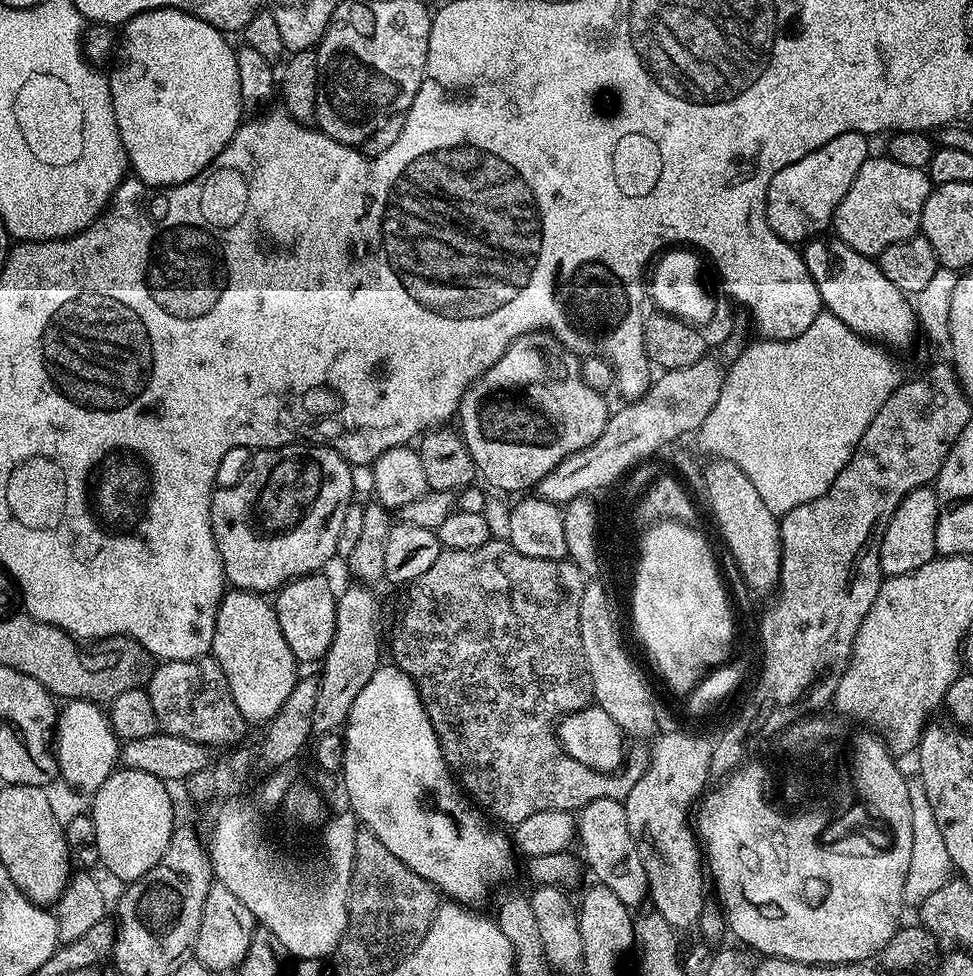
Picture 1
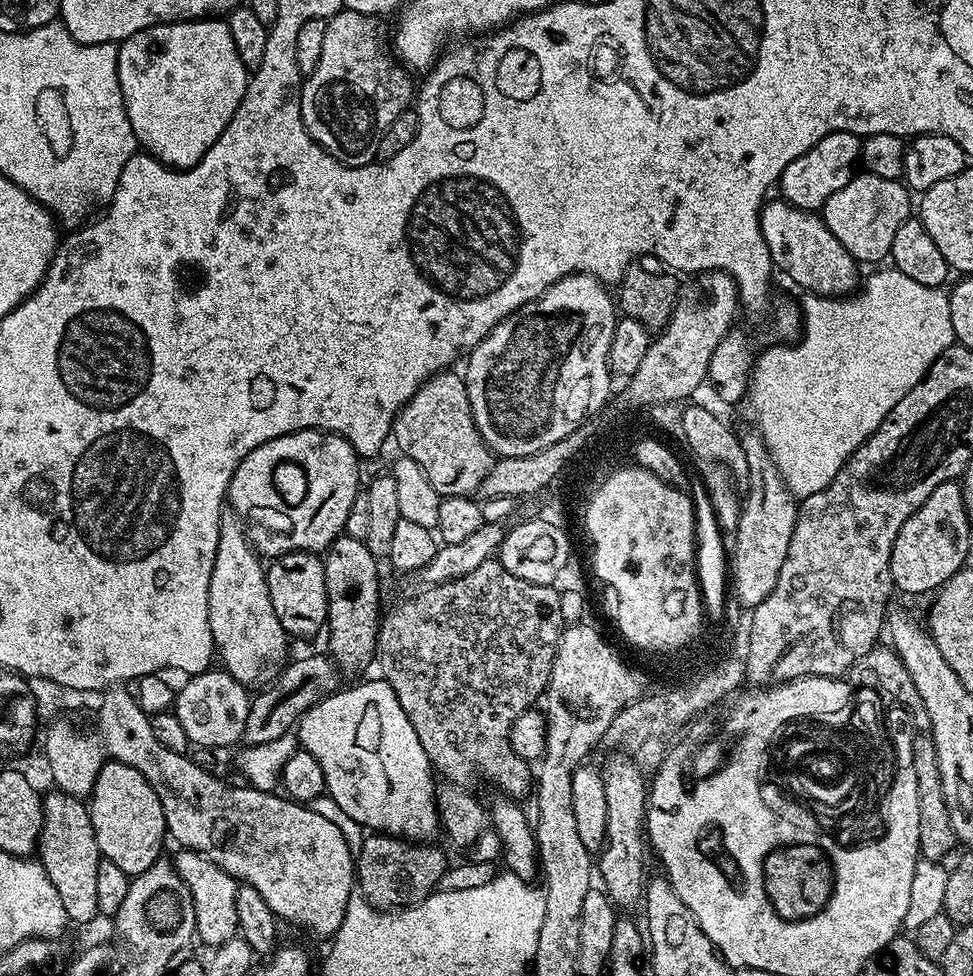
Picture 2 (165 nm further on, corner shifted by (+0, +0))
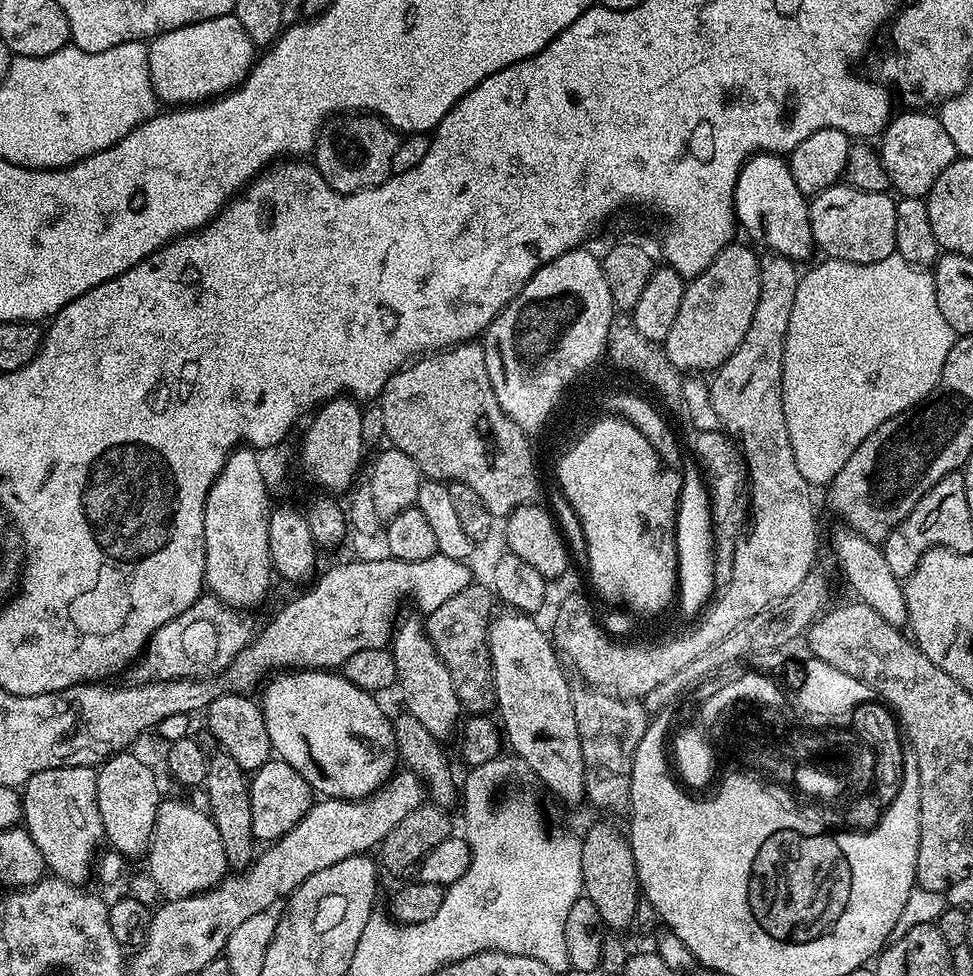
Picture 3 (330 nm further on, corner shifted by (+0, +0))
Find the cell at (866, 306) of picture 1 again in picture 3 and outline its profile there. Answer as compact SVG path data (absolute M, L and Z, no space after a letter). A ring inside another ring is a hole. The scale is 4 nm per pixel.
M757 154L745 160L736 183L736 219L756 240L761 240L771 251L786 258L803 262L814 252L809 197L798 190L788 169L788 161L780 154Z

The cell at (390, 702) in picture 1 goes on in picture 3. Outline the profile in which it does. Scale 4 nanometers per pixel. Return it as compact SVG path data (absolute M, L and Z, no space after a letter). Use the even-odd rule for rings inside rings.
M288 670L273 675L263 692L262 711L272 751L306 778L313 793L333 800L363 800L392 779L398 764L393 721L380 709L373 693L363 692L336 670Z

